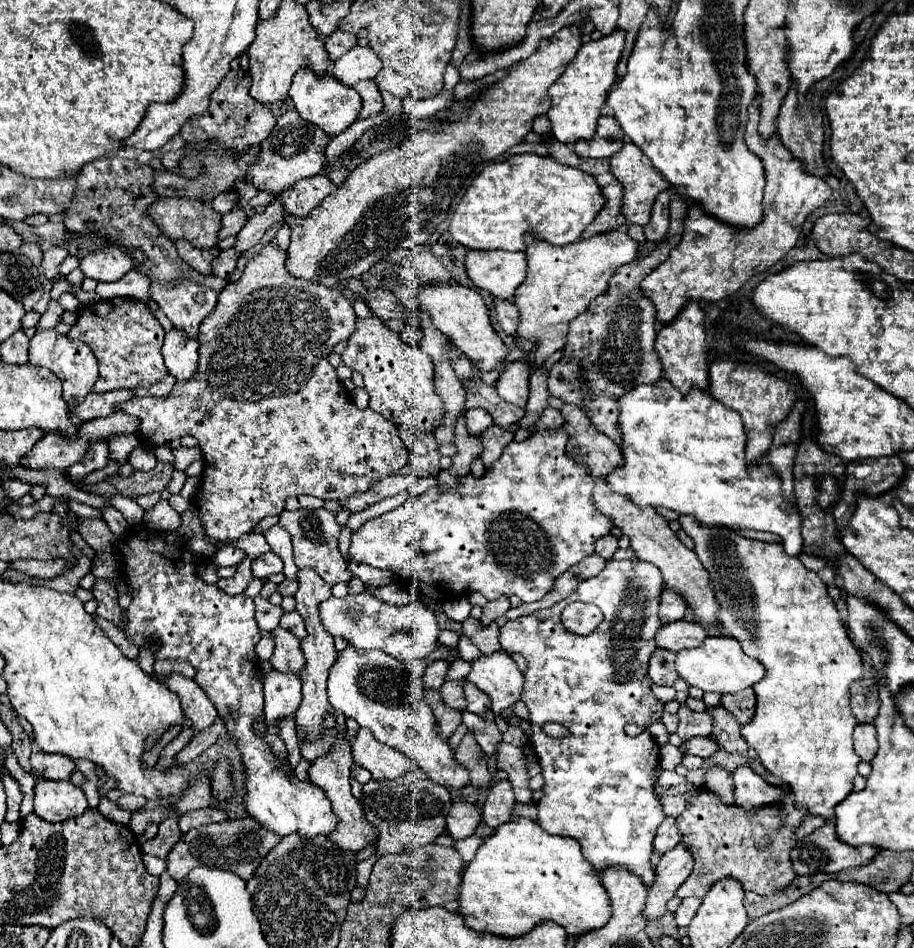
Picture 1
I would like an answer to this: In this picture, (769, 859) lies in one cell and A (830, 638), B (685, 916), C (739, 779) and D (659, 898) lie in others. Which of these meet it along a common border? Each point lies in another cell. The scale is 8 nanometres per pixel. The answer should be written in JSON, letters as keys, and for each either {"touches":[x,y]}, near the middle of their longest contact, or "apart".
{"A":{"touches":[796,804]},"B":{"touches":[692,896]},"C":{"touches":[760,806]},"D":{"touches":[692,866]}}

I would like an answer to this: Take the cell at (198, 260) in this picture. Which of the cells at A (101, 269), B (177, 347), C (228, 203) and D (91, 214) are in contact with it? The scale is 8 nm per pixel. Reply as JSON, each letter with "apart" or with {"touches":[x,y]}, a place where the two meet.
{"A":"apart","B":"apart","C":"apart","D":{"touches":[185,261]}}

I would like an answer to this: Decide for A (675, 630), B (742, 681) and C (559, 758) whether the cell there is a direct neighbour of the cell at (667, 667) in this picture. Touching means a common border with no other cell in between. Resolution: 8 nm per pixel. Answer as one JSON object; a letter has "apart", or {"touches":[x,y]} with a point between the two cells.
{"A":{"touches":[667,649]},"B":{"touches":[675,667]},"C":{"touches":[647,667]}}

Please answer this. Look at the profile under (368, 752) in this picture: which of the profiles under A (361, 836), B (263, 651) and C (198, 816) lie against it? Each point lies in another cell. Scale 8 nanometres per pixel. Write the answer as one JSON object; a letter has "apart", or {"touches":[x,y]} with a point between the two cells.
{"A":{"touches":[351,753]},"B":"apart","C":"apart"}

